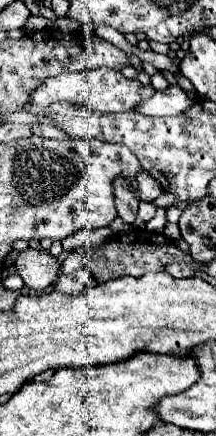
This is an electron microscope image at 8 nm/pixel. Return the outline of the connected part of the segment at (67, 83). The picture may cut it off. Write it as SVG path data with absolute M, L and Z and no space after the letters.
M91 68L91 70L83 70L83 72L75 72L75 74L59 74L55 78L49 78L47 82L43 82L41 88L37 88L31 94L31 112L43 112L49 104L59 102L59 100L69 100L81 106L89 106L93 110L99 112L125 112L125 110L133 110L137 108L143 100L147 100L149 96L155 94L155 88L149 84L141 84L139 80L129 80L125 78L121 72L115 70L107 70L107 68Z

